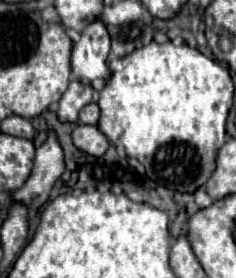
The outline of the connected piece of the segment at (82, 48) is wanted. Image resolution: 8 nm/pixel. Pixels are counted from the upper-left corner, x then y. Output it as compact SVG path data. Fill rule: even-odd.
M97 19L83 29L81 39L73 45L71 71L81 83L93 83L97 79L107 79L107 53L109 53L109 33L105 25Z

